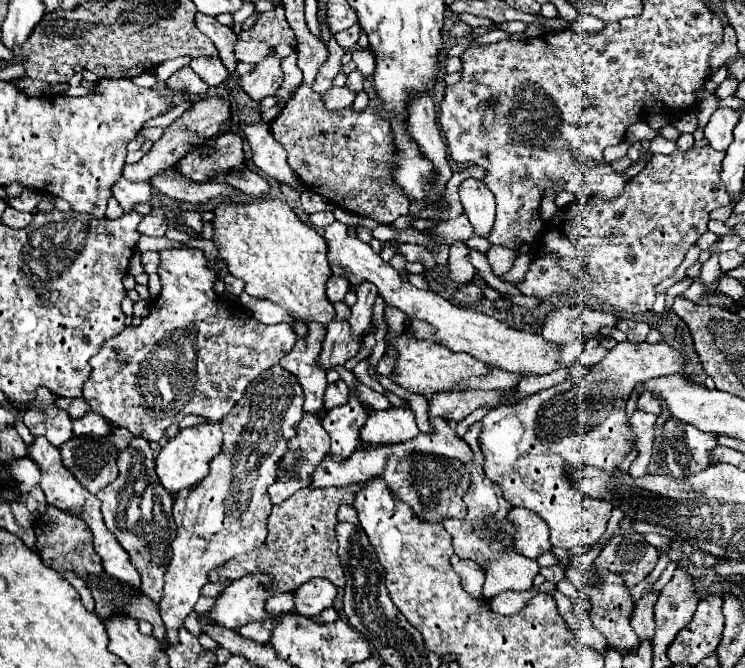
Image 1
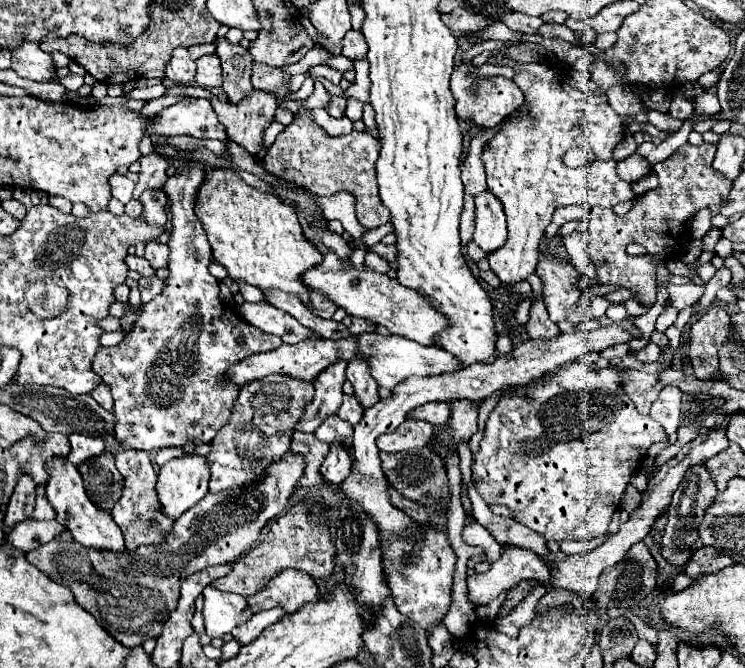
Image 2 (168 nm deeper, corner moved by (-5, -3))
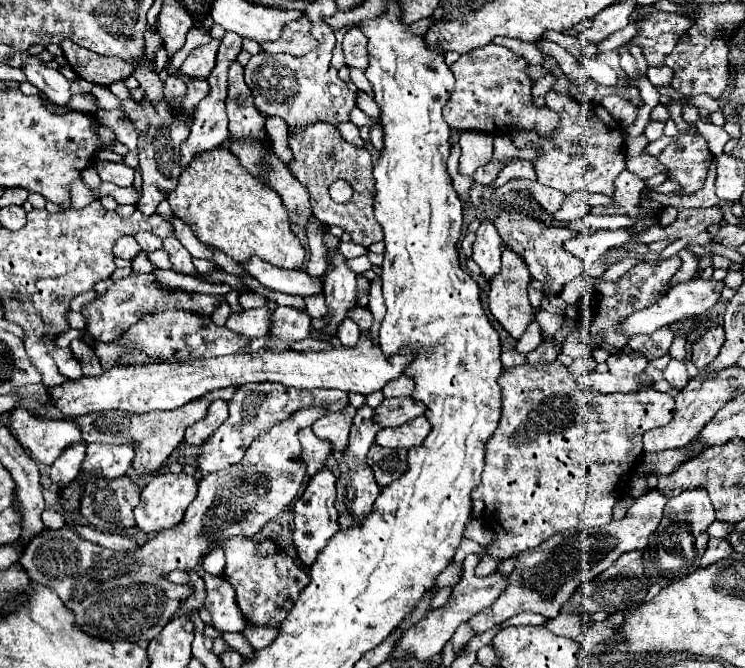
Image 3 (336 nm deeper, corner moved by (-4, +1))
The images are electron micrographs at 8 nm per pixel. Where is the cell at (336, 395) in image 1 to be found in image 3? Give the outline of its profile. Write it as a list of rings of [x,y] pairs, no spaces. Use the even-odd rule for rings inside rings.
[[[348,405],[346,409],[338,411],[338,413],[330,413],[326,417],[320,417],[312,429],[320,439],[328,439],[332,443],[332,453],[336,451],[344,451],[344,447],[348,445],[348,433],[352,427],[352,419],[354,419],[356,409],[352,405]]]

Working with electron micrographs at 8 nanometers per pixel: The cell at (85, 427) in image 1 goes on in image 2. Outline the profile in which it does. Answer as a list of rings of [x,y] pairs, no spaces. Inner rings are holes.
[[[69,435],[69,443],[71,443],[71,453],[69,453],[69,461],[73,465],[83,463],[89,457],[99,455],[101,451],[105,451],[105,443],[101,437],[89,437],[89,435]]]

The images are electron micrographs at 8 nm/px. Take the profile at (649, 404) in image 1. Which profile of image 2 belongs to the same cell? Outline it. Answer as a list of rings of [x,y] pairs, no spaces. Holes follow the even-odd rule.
[[[665,385],[651,405],[651,417],[665,429],[669,441],[677,441],[677,427],[681,421],[681,389]]]

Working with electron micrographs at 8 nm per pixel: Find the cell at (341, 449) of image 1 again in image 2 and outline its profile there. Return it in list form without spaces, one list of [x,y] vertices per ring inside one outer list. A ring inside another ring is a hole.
[[[331,443],[329,445],[329,455],[325,457],[325,463],[321,465],[321,475],[329,483],[343,483],[343,479],[349,475],[353,459],[351,453],[341,447],[341,443]]]

